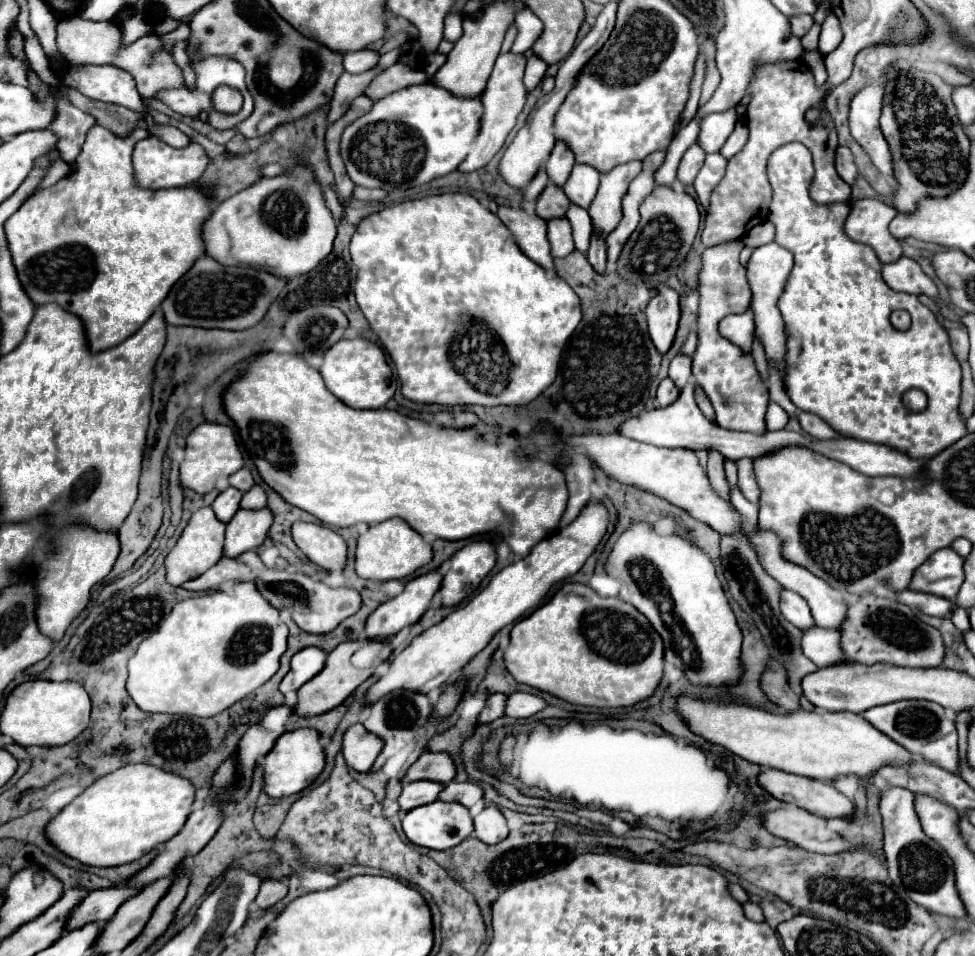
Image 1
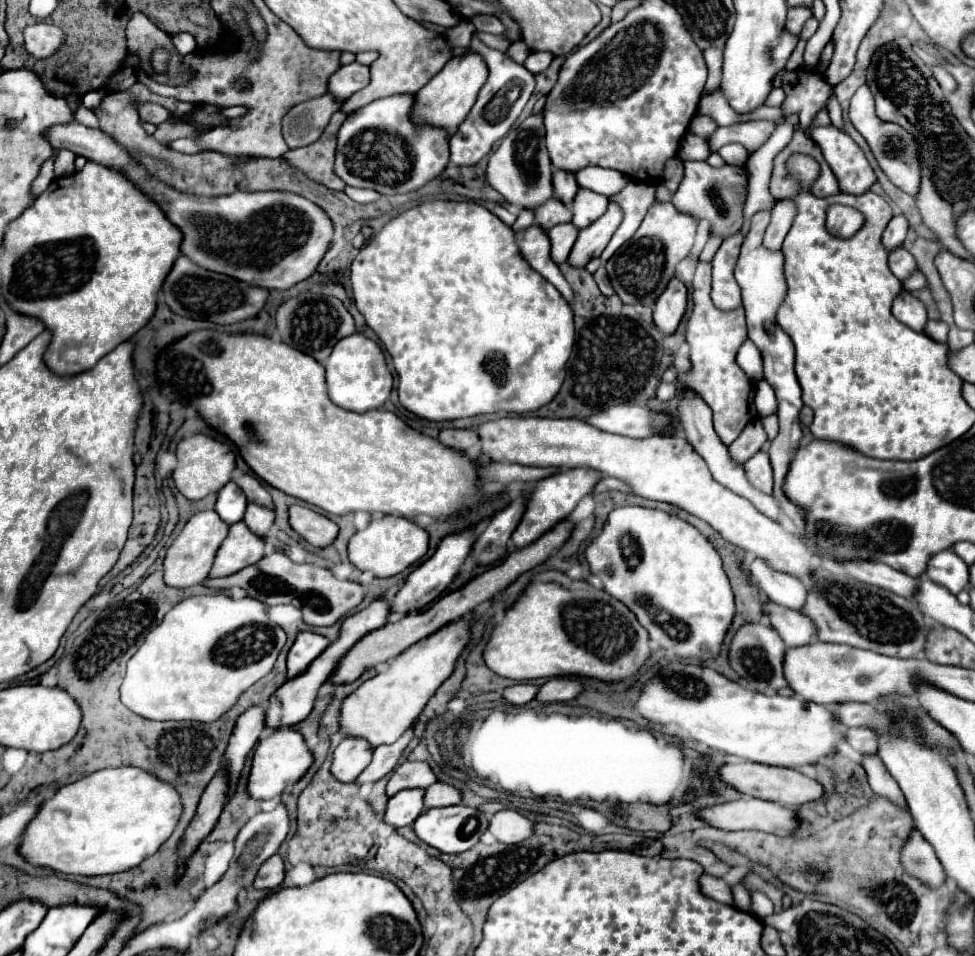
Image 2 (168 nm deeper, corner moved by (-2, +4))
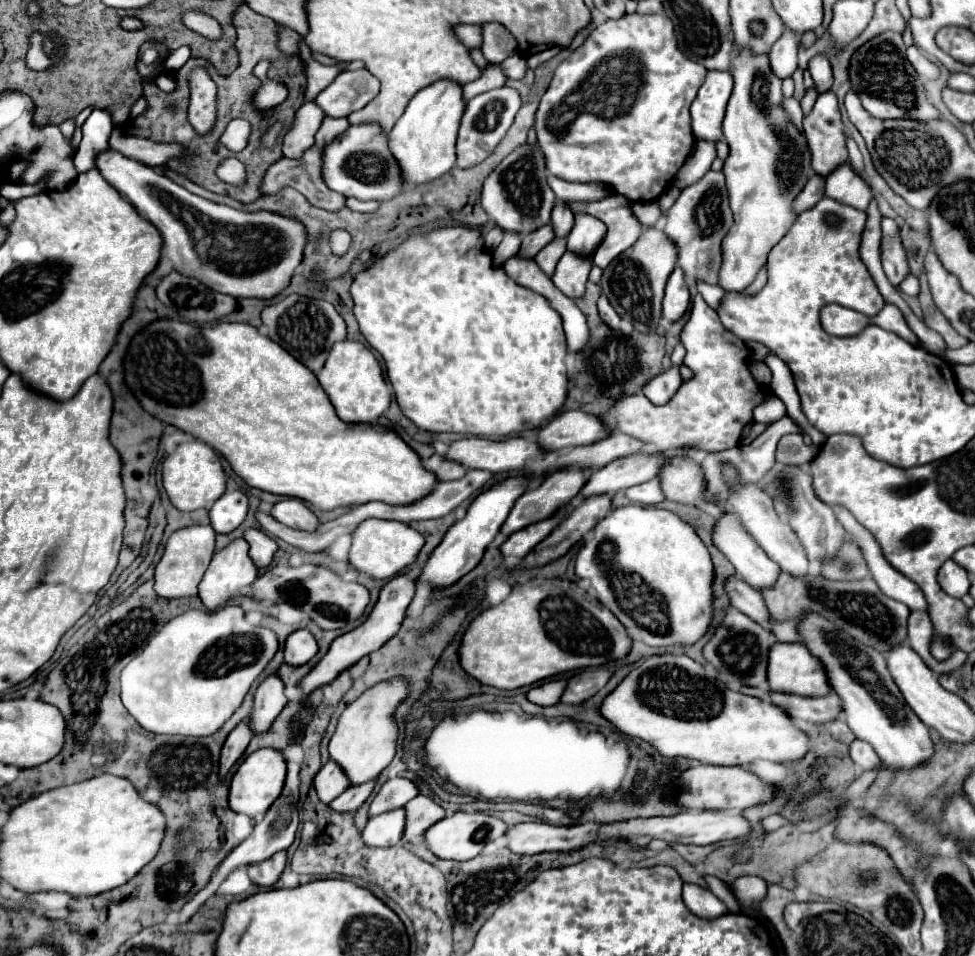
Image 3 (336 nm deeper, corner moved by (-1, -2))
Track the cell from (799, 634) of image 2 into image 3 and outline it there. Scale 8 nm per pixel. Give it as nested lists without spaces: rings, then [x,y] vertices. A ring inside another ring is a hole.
[[[729,578],[727,582],[727,592],[731,598],[731,606],[761,624],[763,628],[769,628],[769,610],[763,602],[763,596],[759,590],[753,590],[747,582],[741,578]]]

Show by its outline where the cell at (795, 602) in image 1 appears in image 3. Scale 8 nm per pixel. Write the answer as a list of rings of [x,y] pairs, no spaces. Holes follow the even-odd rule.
[[[723,514],[721,518],[717,518],[715,530],[713,530],[713,544],[729,558],[729,562],[735,566],[737,574],[755,590],[773,588],[773,584],[781,576],[781,568],[765,554],[765,550],[761,550],[761,546],[757,546],[757,542],[743,530],[743,526],[737,522],[737,518],[733,514]]]

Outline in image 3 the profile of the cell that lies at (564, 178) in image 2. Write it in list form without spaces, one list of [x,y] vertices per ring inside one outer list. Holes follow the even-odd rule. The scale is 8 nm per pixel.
[[[559,202],[555,208],[553,208],[553,214],[551,214],[551,224],[555,228],[555,236],[567,236],[573,228],[573,212],[567,204]]]

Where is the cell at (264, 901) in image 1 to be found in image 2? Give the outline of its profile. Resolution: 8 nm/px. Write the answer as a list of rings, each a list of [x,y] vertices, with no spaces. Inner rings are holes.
[[[274,854],[258,870],[258,876],[254,880],[254,888],[272,890],[272,888],[278,888],[282,884],[282,880],[284,880],[284,860],[280,854]]]

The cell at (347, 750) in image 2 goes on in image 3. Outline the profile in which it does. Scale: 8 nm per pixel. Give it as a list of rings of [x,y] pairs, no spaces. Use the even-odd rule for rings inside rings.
[[[329,760],[315,776],[315,790],[321,802],[325,804],[335,800],[347,788],[349,788],[349,778],[345,778],[345,772],[333,760]]]

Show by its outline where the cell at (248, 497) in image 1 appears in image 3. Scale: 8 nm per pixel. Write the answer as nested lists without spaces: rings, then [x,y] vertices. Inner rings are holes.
[[[249,528],[245,530],[245,536],[243,536],[249,544],[249,556],[253,558],[253,562],[259,566],[259,568],[265,568],[271,564],[273,560],[273,554],[277,552],[277,544],[273,542],[273,538],[269,534],[265,534],[261,528]]]

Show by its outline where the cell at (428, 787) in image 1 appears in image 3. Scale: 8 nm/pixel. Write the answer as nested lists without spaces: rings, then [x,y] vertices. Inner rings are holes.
[[[397,808],[373,816],[363,830],[363,840],[369,846],[395,846],[403,840],[403,832],[405,832],[405,808]]]

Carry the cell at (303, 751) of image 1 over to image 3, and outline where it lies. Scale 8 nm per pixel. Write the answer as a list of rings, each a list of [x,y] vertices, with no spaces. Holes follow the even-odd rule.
[[[259,748],[257,752],[249,754],[231,780],[229,808],[233,812],[241,812],[241,814],[247,814],[251,818],[255,814],[269,810],[269,806],[281,796],[281,790],[285,786],[285,774],[287,774],[287,764],[285,764],[285,756],[279,750]]]

